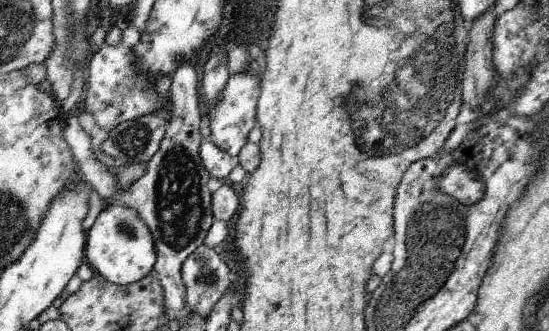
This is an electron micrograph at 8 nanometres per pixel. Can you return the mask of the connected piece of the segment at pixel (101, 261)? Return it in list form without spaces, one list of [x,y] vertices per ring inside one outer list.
[[[112,201],[104,207],[86,232],[84,260],[97,275],[107,279],[108,282],[127,286],[153,273],[157,260],[154,237],[136,209]]]

